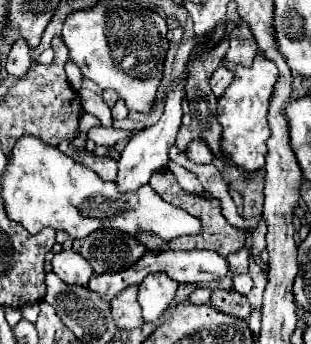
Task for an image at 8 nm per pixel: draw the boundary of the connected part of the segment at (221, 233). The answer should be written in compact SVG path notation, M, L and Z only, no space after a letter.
M165 188L165 190L157 192L157 194L159 194L163 200L171 202L173 206L177 206L177 208L189 212L191 216L199 218L201 224L203 224L203 232L199 232L197 236L181 236L181 238L175 238L175 240L171 240L171 242L159 240L157 236L151 236L151 234L147 234L147 232L139 232L137 238L139 238L139 242L141 242L149 252L165 252L165 250L195 250L195 248L199 248L199 250L215 250L217 254L221 254L221 256L227 258L231 252L237 252L237 250L241 250L241 248L245 246L245 238L247 238L245 230L233 228L233 226L223 218L223 214L221 214L221 206L219 206L219 200L217 200L217 198L213 198L213 200L205 200L205 198L201 198L201 196L195 196L195 194L187 194L187 192L183 192L183 188Z

